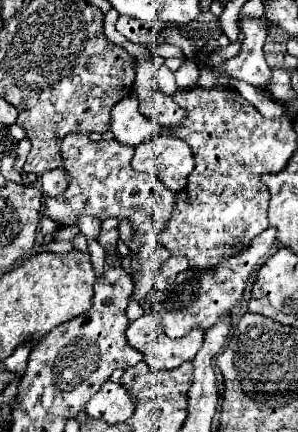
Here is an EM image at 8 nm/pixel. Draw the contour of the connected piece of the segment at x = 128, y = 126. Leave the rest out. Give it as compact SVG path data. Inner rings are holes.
M130 94L128 98L122 98L114 108L112 108L112 126L110 130L114 132L114 138L120 144L126 146L138 146L146 142L148 138L156 136L160 126L152 122L150 118L144 118L138 110L138 98L136 94Z

